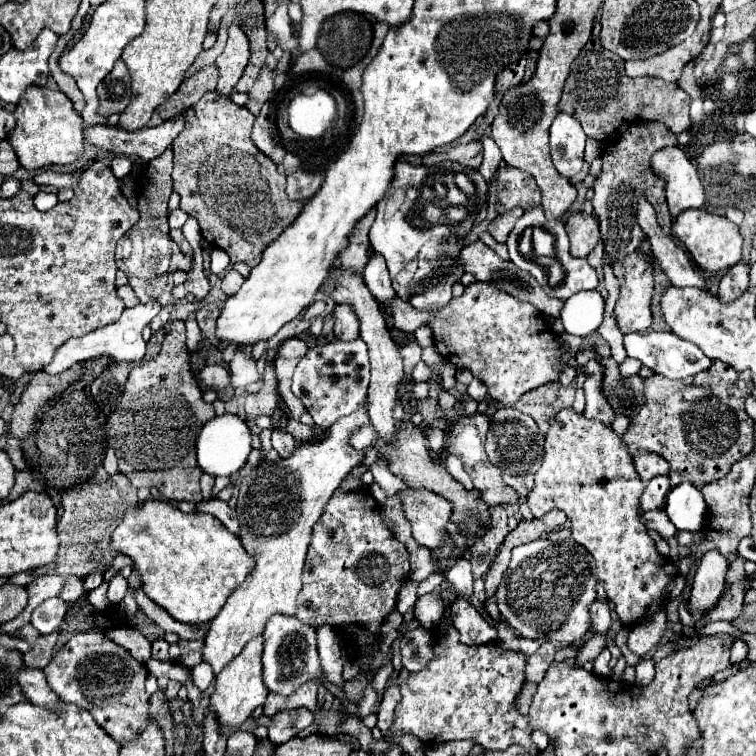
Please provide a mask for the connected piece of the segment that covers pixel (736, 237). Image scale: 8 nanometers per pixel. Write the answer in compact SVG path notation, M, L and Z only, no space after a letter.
M686 210L674 220L672 234L684 242L684 246L688 248L688 252L692 254L696 264L708 272L726 270L726 268L738 264L742 258L744 240L742 240L740 228L736 224L732 224L726 216L710 214L706 210Z

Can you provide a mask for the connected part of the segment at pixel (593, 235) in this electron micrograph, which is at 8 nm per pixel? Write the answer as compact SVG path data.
M572 212L566 218L566 232L570 238L570 254L578 258L588 256L600 240L600 224L594 214Z

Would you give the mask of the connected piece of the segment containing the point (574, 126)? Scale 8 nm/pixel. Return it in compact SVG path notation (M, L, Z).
M560 112L550 126L550 152L556 170L572 178L580 172L584 162L586 134L574 116Z

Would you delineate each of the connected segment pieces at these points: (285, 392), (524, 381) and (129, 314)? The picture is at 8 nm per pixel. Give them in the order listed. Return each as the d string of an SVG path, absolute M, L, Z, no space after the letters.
M290 338L286 340L276 354L274 360L274 368L276 368L276 378L278 378L278 392L284 400L284 404L288 406L288 410L292 412L292 418L300 418L304 412L304 404L292 394L290 390L290 380L292 380L292 372L298 366L298 362L302 360L302 356L308 352L308 346L304 340L300 338Z
M474 282L470 286L466 286L464 294L458 298L452 298L444 308L440 308L438 312L420 312L416 308L412 308L410 304L406 304L404 300L400 300L398 296L392 298L390 302L390 318L392 318L392 326L404 332L414 332L420 324L430 324L434 340L438 342L436 348L440 350L440 354L454 366L458 368L468 368L474 378L482 380L488 386L488 394L502 402L504 406L512 406L524 392L534 390L546 382L558 380L560 376L560 338L552 332L550 322L532 306L520 300L514 300L512 296L500 292L498 288L494 288L492 284L482 284L482 282Z
M150 300L146 304L138 304L134 308L126 308L122 312L122 316L108 326L102 326L98 330L92 330L80 338L70 338L66 340L66 344L62 344L62 348L58 348L58 352L54 354L54 360L44 368L44 372L50 374L60 374L68 368L72 368L78 362L90 360L90 358L98 358L98 356L110 356L116 362L140 362L144 358L144 350L146 350L146 342L142 340L142 330L150 324L150 320L160 312L160 304L156 304L156 300Z

